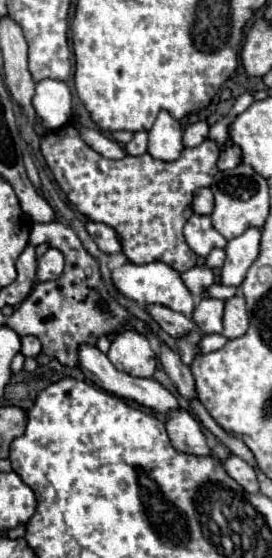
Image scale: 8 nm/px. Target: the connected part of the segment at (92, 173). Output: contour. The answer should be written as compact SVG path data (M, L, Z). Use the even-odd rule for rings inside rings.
M71 122L59 130L51 130L41 138L41 154L51 168L59 188L67 194L69 202L89 220L93 222L103 222L111 226L117 232L117 238L123 246L123 254L127 260L133 264L147 264L161 260L169 266L173 266L179 272L185 272L195 266L197 254L187 246L183 238L183 226L193 214L191 210L191 198L197 188L211 186L215 174L217 174L217 158L219 158L219 148L215 142L205 140L203 144L195 148L183 148L181 156L173 162L157 160L149 154L143 156L133 156L133 158L121 158L121 160L107 160L101 154L97 154L93 148L89 148L81 134L79 134L79 124Z

